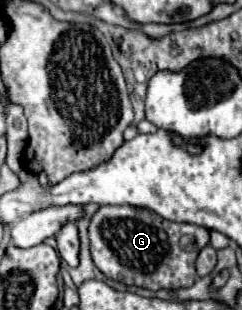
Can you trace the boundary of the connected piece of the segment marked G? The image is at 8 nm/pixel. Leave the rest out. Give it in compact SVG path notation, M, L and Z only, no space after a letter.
M101 205L89 223L89 243L91 259L105 277L151 291L181 289L195 281L195 259L209 243L209 231L199 225L169 223L133 205Z

